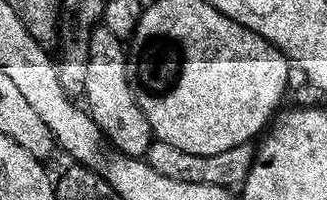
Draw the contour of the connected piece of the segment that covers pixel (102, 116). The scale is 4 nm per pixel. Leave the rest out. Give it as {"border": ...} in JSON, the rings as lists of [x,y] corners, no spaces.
{"border":[[[101,25],[94,30],[89,42],[89,64],[83,80],[87,110],[93,116],[104,138],[117,143],[120,154],[135,159],[148,156],[153,146],[153,130],[137,100],[137,93],[129,84],[127,47],[122,39],[115,37],[109,28]]]}

